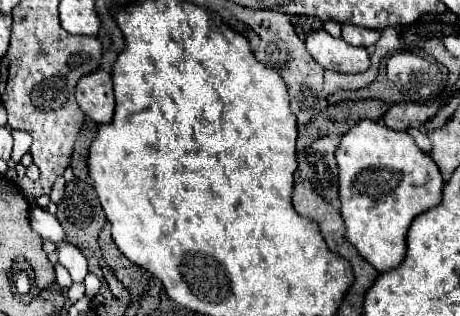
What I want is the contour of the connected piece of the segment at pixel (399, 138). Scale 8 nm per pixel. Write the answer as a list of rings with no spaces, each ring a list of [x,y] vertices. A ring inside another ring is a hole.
[[[361,120],[347,134],[341,136],[337,146],[337,168],[339,168],[339,200],[341,216],[345,222],[345,238],[353,242],[357,252],[375,266],[379,272],[387,272],[399,266],[405,256],[405,234],[411,220],[437,206],[441,202],[443,178],[437,164],[421,152],[407,132],[397,132],[375,120]]]

